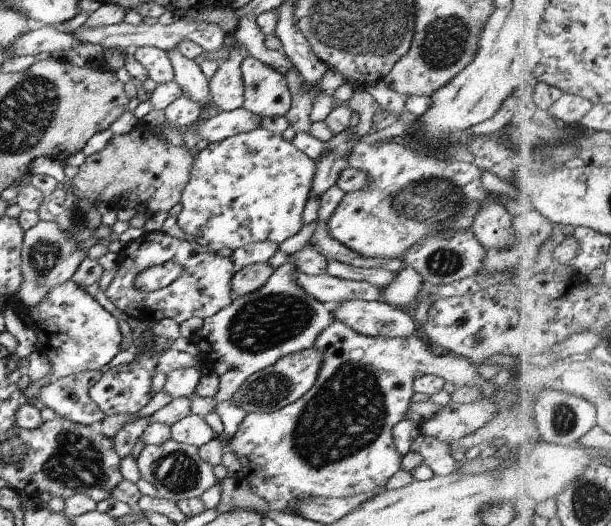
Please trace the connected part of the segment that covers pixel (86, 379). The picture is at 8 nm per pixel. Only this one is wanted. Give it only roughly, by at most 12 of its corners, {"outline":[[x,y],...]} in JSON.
{"outline":[[87,371],[39,390],[45,409],[83,426],[104,413],[88,391],[101,375]]}

